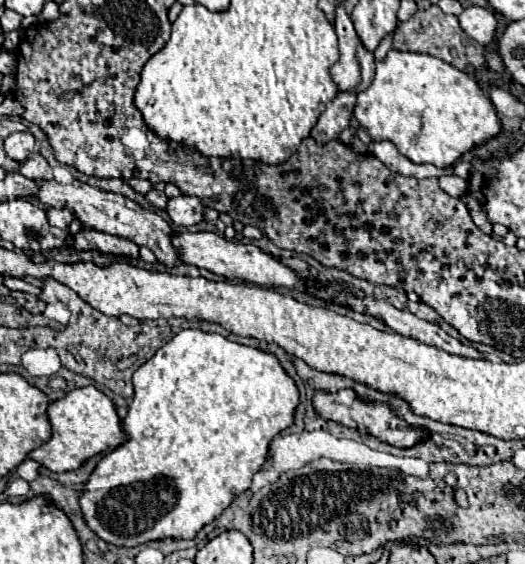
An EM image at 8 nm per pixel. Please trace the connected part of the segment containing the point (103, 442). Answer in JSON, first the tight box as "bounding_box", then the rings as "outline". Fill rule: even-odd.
{"bounding_box":[28,387,126,473],"outline":[[[96,387],[72,389],[62,399],[56,399],[48,405],[46,417],[52,427],[52,437],[38,449],[30,451],[28,457],[54,473],[78,469],[86,459],[104,453],[112,447],[118,447],[126,439],[114,403]]]}

